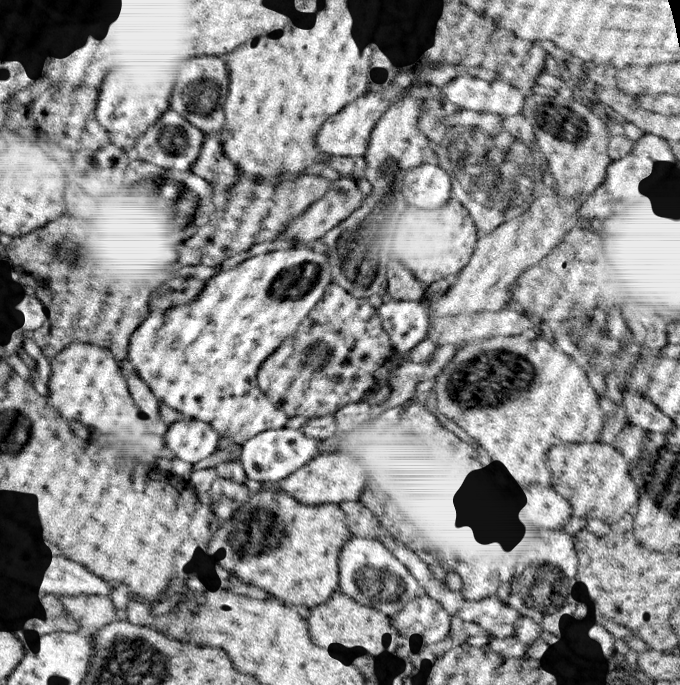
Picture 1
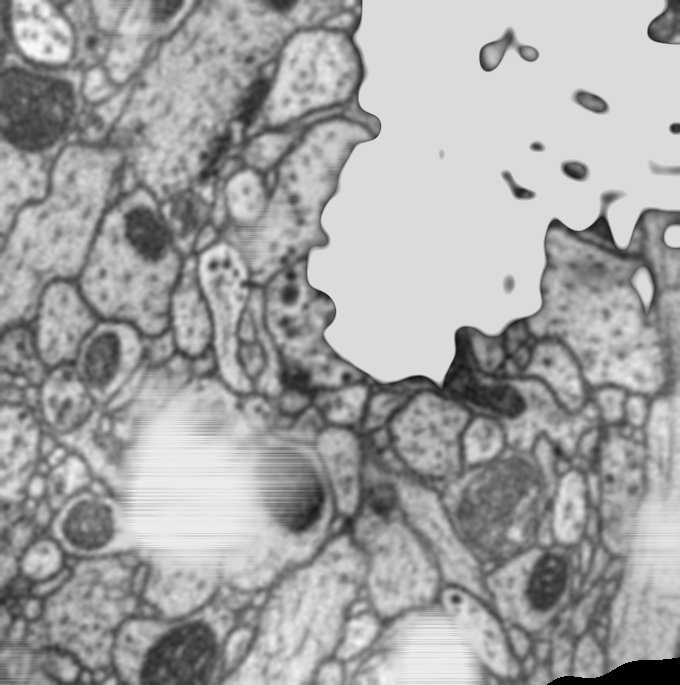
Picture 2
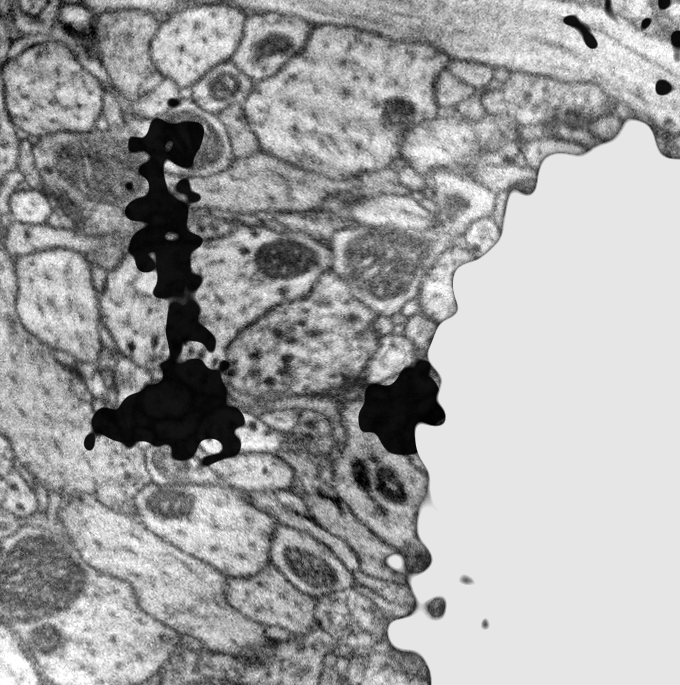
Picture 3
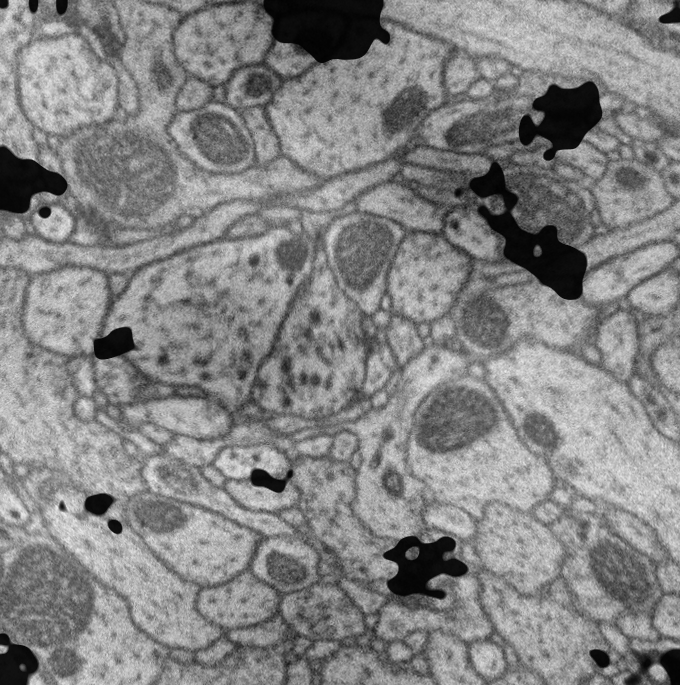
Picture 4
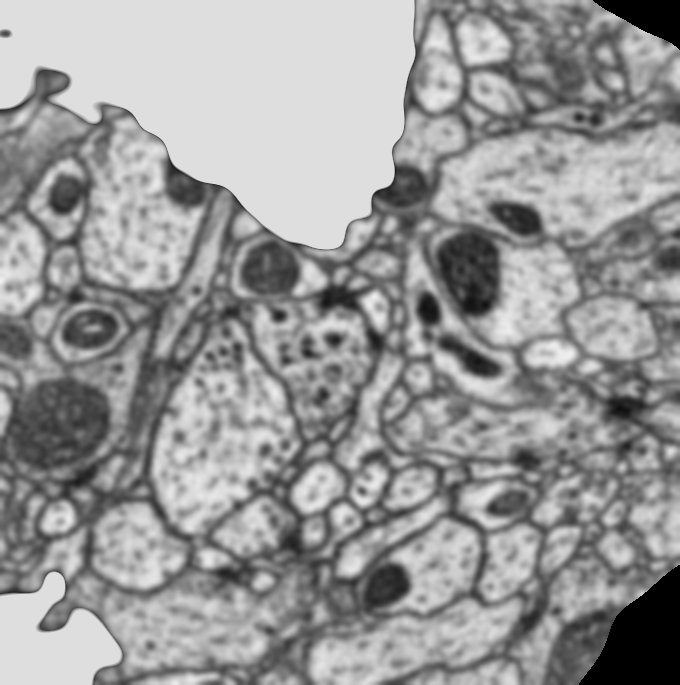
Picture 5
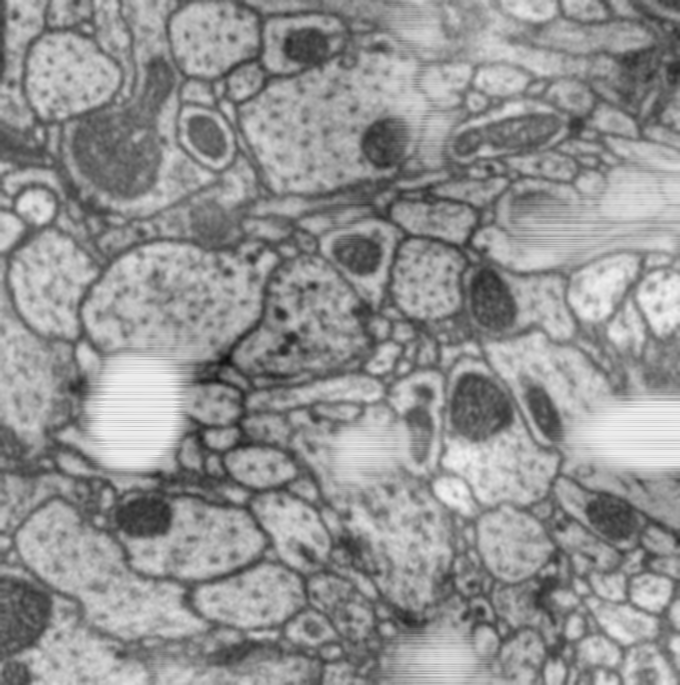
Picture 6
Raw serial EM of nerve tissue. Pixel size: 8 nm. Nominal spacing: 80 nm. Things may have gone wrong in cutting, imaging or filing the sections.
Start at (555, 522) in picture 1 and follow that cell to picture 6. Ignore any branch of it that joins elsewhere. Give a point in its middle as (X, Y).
(451, 491)

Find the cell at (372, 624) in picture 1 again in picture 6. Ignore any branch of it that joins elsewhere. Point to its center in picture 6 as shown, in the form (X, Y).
(264, 596)

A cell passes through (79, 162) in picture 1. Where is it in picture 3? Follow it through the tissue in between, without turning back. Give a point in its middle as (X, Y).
(158, 101)

